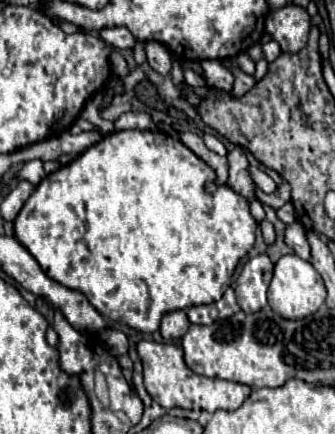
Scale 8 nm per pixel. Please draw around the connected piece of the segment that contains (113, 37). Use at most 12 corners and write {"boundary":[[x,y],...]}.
{"boundary":[[124,26],[100,30],[114,48],[134,48],[136,38]]}

